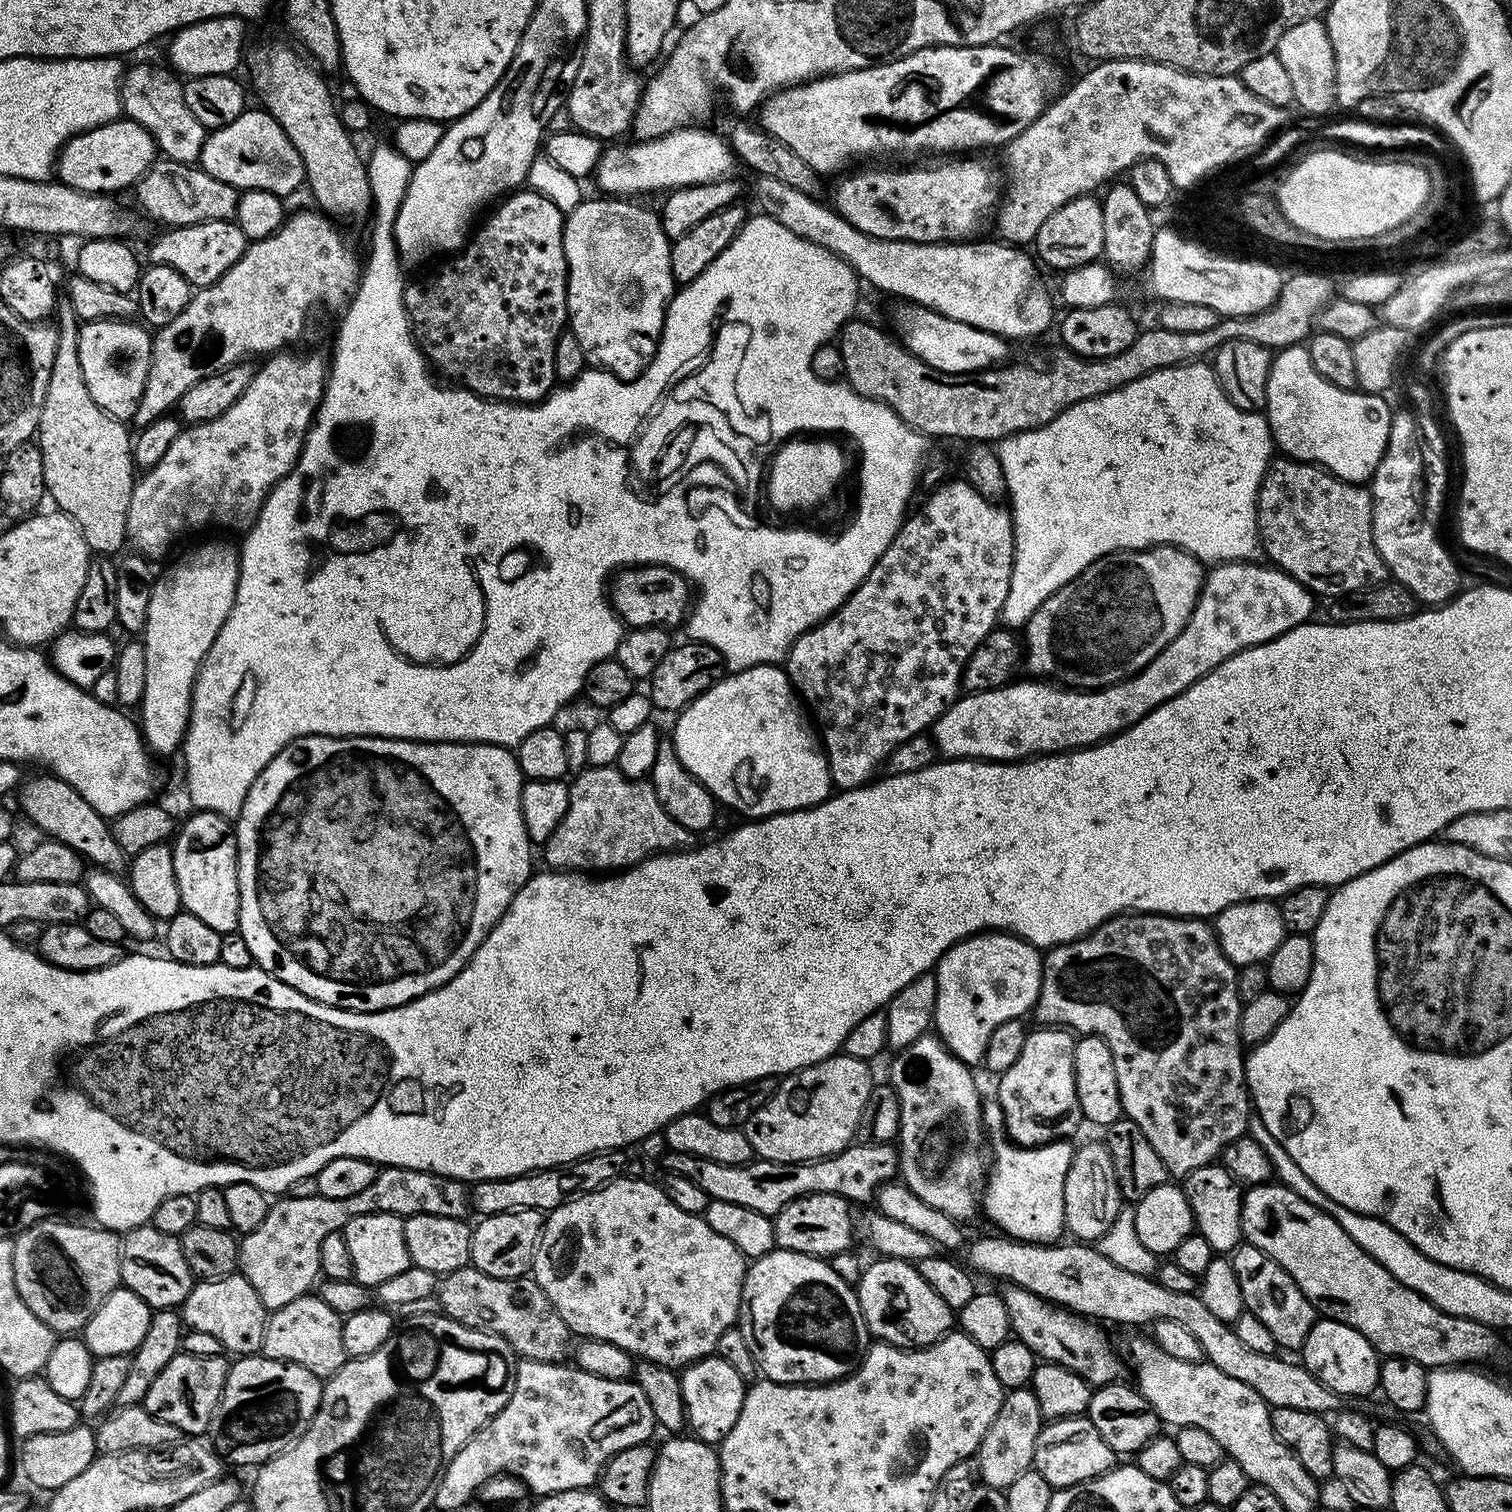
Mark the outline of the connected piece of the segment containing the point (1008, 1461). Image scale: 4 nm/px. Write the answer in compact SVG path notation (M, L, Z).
M1031 1387L1014 1388L1005 1395L994 1422L990 1422L990 1430L986 1430L986 1438L982 1438L975 1454L981 1481L987 1487L1007 1490L1010 1482L1029 1472L1034 1458L1034 1442L1038 1442L1045 1420Z

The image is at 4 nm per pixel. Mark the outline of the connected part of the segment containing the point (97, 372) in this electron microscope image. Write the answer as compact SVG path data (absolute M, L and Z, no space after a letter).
M90 320L79 325L77 334L78 359L82 364L82 375L85 378L86 389L90 392L90 396L97 403L97 406L116 420L128 422L136 415L138 402L142 402L142 394L146 390L146 382L150 374L153 341L153 333L140 322Z

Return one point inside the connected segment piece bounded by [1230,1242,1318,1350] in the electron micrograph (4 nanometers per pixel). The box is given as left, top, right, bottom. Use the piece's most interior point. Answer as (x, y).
(1269, 1293)

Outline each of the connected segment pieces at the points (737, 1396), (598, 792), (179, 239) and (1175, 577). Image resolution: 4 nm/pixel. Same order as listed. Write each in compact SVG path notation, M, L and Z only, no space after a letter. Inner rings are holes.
M710 1355L703 1360L689 1364L679 1373L682 1386L682 1402L688 1415L687 1427L694 1433L695 1439L705 1440L713 1446L730 1434L730 1426L738 1422L738 1414L742 1410L742 1402L746 1391L746 1381L738 1378L737 1372L722 1358Z
M614 766L606 768L587 767L583 772L575 773L574 779L568 784L568 805L566 806L566 814L562 818L562 822L558 822L558 830L554 830L554 834L550 834L550 838L542 846L544 852L544 860L549 869L552 870L571 870L573 872L583 872L585 874L612 874L617 870L625 868L633 868L636 864L641 864L649 856L656 855L657 852L675 852L677 850L687 850L693 847L694 833L686 830L686 826L682 826L678 822L674 822L674 818L670 818L670 814L666 814L666 810L662 810L662 802L658 802L658 794L654 794L651 783L647 779L631 780L622 775Z
M215 220L202 222L194 226L181 228L169 227L162 231L160 237L152 244L152 264L165 264L178 270L194 288L212 285L226 272L238 258L242 258L250 241L244 237L242 230L232 220Z
M1160 544L1157 548L1146 548L1138 552L1111 552L1108 556L1103 556L1101 560L1096 560L1086 570L1082 570L1082 574L1078 574L1078 578L1074 578L1066 586L1058 589L1029 618L1022 629L1023 663L1026 668L1028 664L1029 670L1032 671L1029 673L1033 677L1043 678L1045 681L1055 682L1077 690L1099 690L1108 688L1112 684L1121 684L1123 680L1138 675L1186 626L1186 622L1196 608L1196 599L1200 596L1200 590L1204 586L1205 575L1206 568L1201 561L1195 560L1186 550L1175 548L1169 544Z

